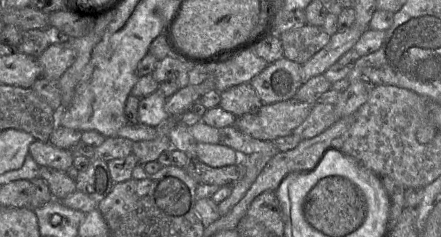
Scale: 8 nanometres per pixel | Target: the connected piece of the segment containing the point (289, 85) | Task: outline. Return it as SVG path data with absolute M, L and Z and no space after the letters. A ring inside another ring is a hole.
M285 57L268 64L250 81L262 104L290 100L302 84L302 65Z

